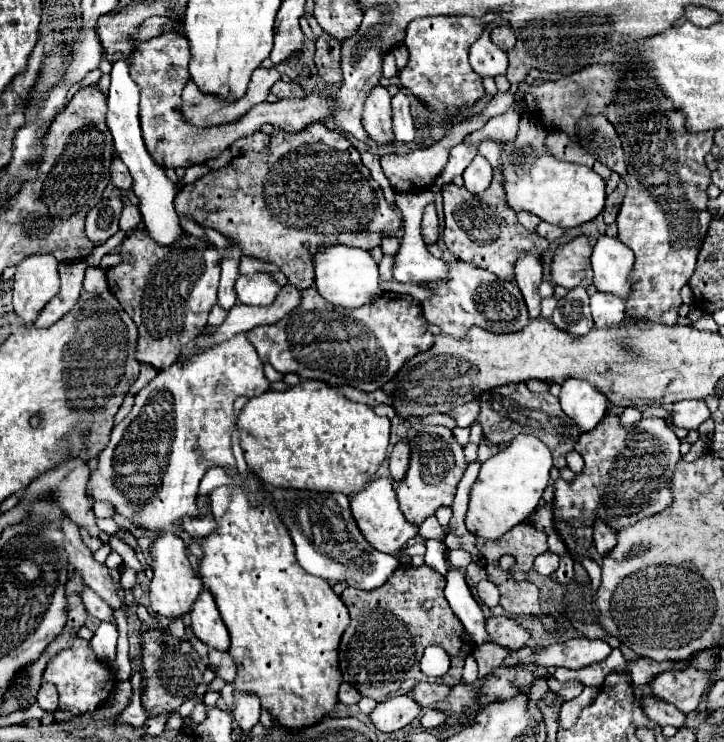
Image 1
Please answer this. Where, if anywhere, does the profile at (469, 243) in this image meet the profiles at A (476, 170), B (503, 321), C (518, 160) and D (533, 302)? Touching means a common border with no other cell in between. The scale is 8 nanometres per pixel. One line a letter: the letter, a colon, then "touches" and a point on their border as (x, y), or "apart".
A: touches (484, 190)
B: touches (485, 270)
C: touches (505, 191)
D: touches (516, 258)

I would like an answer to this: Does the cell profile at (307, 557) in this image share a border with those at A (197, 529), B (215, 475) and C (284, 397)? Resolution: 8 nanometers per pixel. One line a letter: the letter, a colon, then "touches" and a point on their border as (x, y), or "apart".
A: apart
B: apart
C: touches (309, 490)

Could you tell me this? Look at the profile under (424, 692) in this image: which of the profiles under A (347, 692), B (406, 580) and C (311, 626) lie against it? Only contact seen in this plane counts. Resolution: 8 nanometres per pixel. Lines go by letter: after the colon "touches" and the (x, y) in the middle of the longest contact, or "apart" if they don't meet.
A: apart
B: touches (419, 682)
C: apart

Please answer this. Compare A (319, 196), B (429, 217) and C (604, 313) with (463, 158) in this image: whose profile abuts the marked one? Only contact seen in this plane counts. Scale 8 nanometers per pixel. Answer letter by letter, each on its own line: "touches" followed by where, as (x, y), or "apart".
A: apart
B: apart
C: apart

